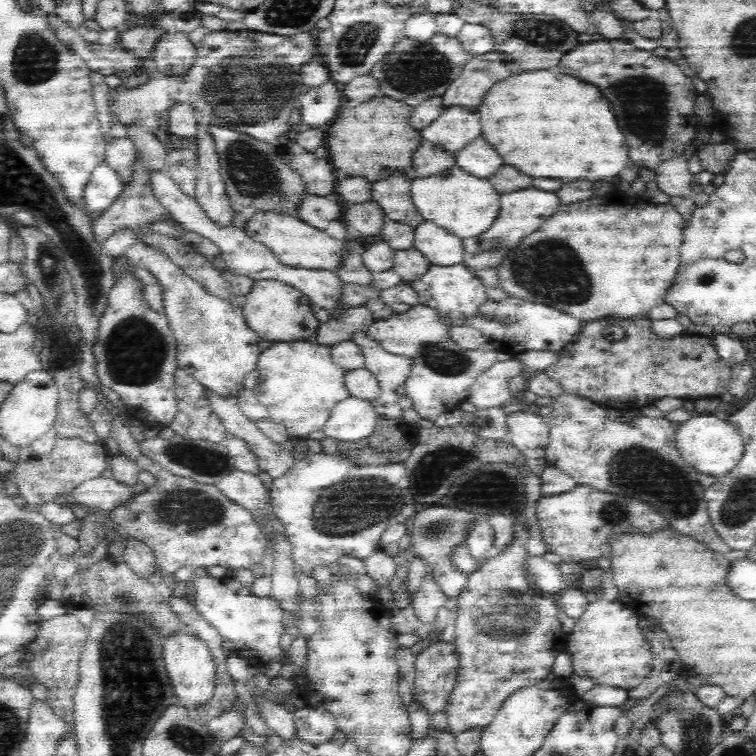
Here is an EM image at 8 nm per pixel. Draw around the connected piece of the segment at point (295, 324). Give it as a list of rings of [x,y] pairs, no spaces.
[[[278,280],[256,281],[256,286],[248,294],[242,307],[246,325],[259,341],[272,343],[314,340],[314,332],[318,326],[317,319],[310,310],[310,300],[293,287],[284,285]]]

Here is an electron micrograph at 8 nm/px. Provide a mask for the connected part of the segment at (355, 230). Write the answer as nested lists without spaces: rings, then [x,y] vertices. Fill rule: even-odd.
[[[372,200],[364,204],[345,205],[342,213],[344,224],[352,235],[378,235],[385,222],[380,205]]]

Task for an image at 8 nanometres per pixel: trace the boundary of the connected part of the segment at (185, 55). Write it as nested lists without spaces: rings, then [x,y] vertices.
[[[175,28],[174,32],[164,32],[156,42],[151,56],[156,69],[162,74],[182,74],[193,64],[195,43],[185,32]]]

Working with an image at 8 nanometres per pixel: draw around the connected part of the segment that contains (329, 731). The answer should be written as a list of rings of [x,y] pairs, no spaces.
[[[305,706],[292,713],[294,736],[310,745],[332,741],[337,730],[333,715],[322,708]]]

